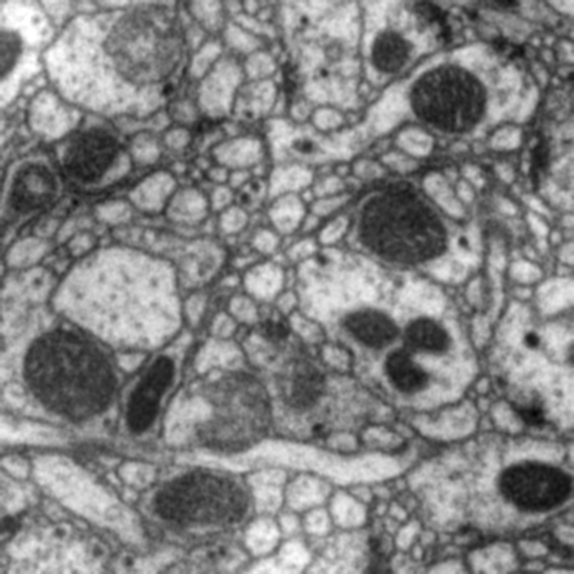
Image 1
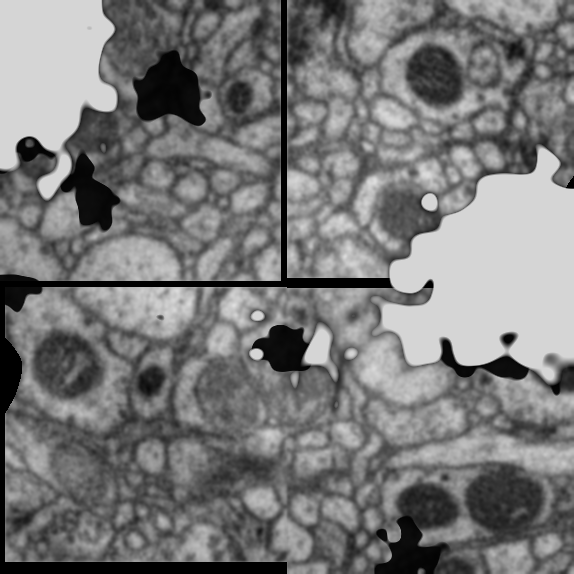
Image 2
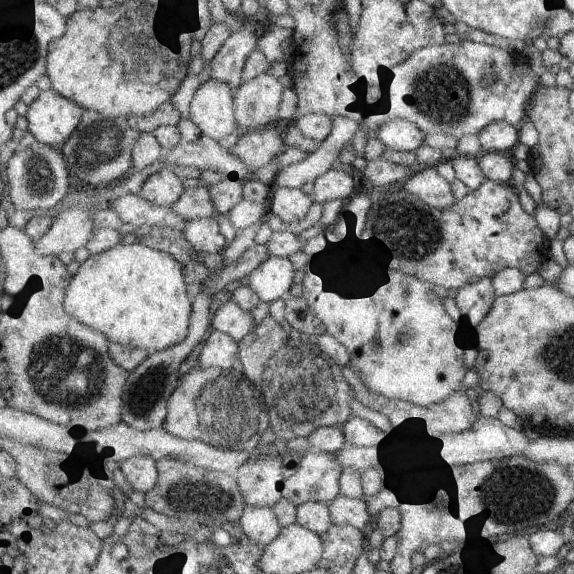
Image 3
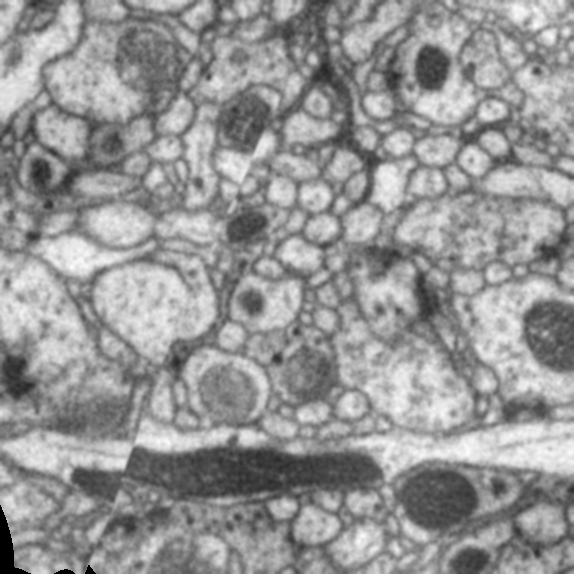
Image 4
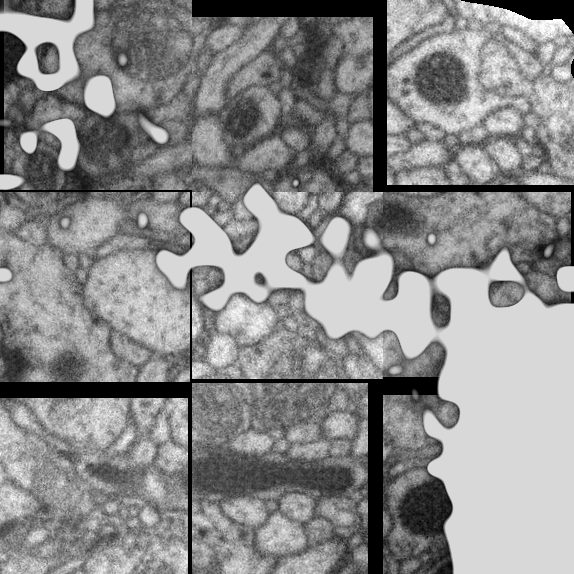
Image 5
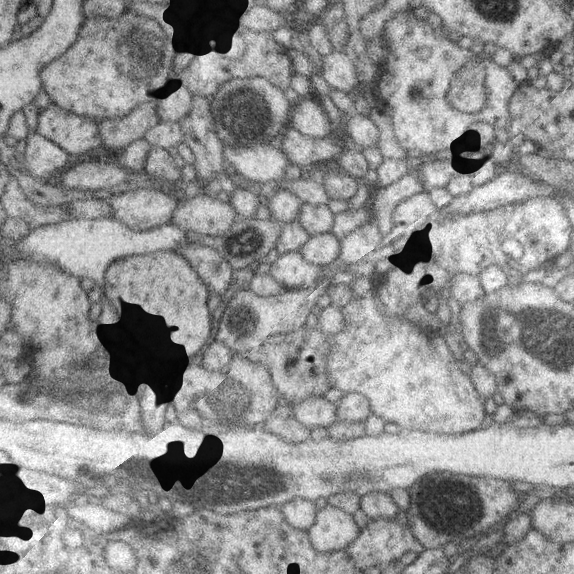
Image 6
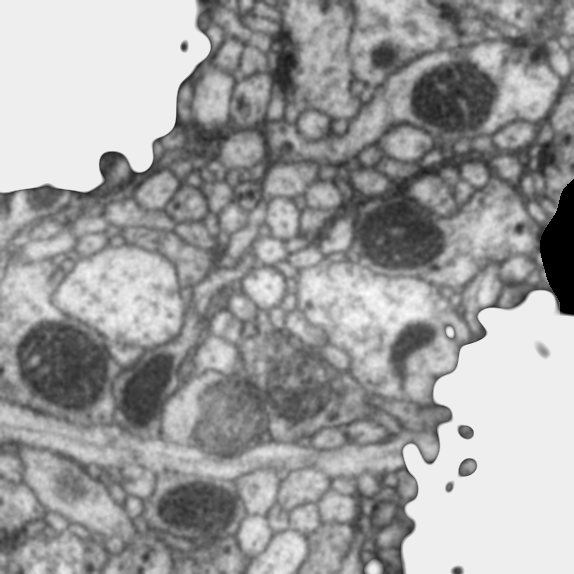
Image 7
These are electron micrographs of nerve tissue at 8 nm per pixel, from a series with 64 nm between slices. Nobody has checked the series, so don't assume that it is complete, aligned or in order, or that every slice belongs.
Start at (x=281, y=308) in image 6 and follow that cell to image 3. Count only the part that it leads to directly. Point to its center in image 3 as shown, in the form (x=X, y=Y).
(x=232, y=319)

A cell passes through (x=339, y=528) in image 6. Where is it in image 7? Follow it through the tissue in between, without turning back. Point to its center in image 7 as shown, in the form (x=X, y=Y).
(x=288, y=551)

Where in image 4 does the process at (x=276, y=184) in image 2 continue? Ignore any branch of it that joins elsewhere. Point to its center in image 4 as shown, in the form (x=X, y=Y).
(x=316, y=196)

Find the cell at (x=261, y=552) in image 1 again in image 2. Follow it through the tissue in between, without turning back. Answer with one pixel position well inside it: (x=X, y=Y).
(x=264, y=503)

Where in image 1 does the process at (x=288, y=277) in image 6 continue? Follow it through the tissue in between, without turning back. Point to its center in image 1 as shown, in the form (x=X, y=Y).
(x=263, y=282)

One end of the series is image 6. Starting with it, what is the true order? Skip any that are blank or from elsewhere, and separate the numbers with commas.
6, 4, 5, 2, 3, 7, 1

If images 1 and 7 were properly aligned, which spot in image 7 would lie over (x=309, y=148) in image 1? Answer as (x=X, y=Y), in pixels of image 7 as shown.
(x=300, y=153)

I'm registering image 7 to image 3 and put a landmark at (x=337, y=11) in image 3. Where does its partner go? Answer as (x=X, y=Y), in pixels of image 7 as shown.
(x=328, y=7)

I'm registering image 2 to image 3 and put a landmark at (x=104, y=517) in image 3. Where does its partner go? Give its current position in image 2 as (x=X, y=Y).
(x=118, y=507)

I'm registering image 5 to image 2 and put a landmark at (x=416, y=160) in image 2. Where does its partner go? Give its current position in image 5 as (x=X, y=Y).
(x=416, y=164)

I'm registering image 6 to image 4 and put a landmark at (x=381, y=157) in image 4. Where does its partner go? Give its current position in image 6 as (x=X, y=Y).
(x=373, y=184)

